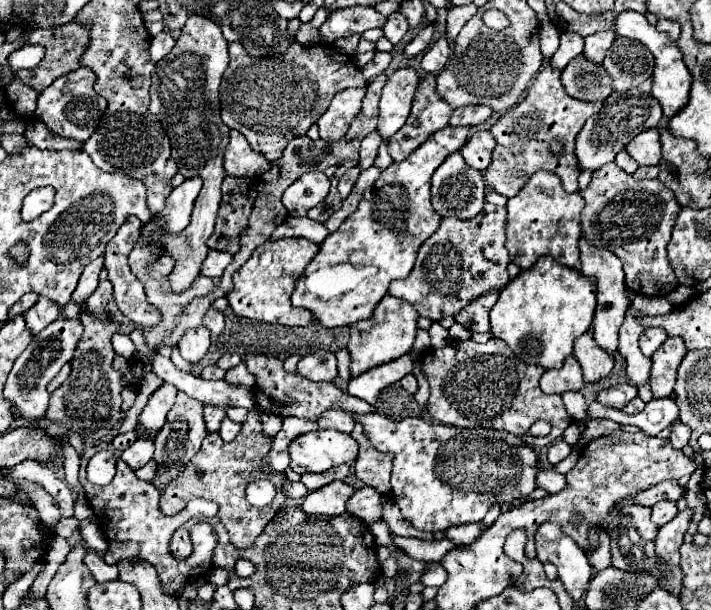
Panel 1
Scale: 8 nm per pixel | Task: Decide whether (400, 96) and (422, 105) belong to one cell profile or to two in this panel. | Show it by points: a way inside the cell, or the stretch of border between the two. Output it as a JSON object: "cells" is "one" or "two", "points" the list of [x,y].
{"cells":"two","points":[[393,161],[389,152],[390,139],[408,120],[414,93],[422,73]]}

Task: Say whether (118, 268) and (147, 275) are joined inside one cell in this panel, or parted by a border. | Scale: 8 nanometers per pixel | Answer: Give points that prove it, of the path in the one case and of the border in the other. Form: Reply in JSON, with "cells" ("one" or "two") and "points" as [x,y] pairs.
{"cells":"two","points":[[140,238],[136,241],[130,253],[129,266],[136,279],[144,286],[148,301],[154,307],[157,307],[161,313]]}

